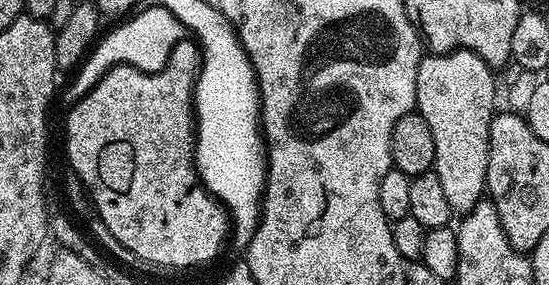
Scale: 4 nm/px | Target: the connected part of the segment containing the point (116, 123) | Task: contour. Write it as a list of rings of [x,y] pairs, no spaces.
[[[185,36],[173,48],[167,65],[159,70],[112,66],[67,114],[70,169],[75,170],[83,182],[92,206],[101,220],[105,220],[105,228],[143,264],[199,266],[202,262],[211,262],[223,246],[223,237],[229,234],[229,215],[223,203],[203,185],[195,164],[195,83],[202,65],[200,43]]]

